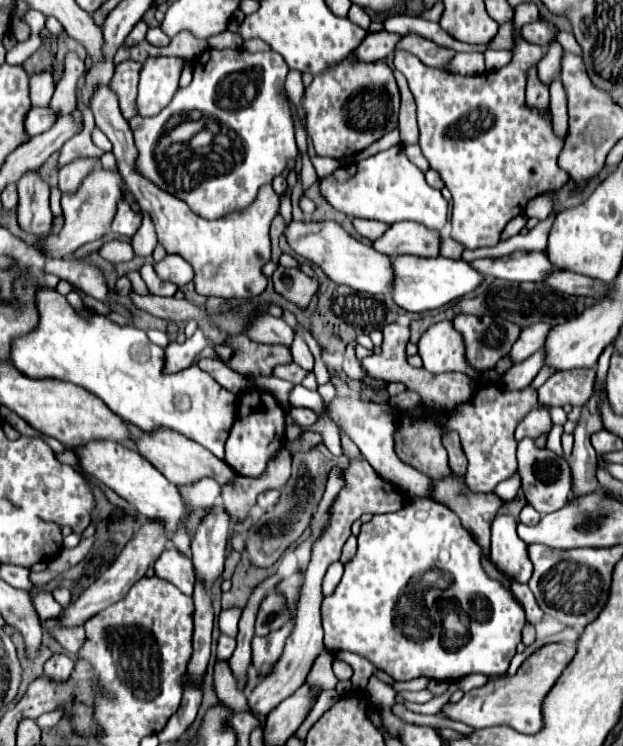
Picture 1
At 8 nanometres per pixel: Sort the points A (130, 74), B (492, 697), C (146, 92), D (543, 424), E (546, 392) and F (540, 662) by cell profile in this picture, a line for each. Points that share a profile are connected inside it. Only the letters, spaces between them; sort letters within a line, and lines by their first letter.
A
B F
C
D
E

